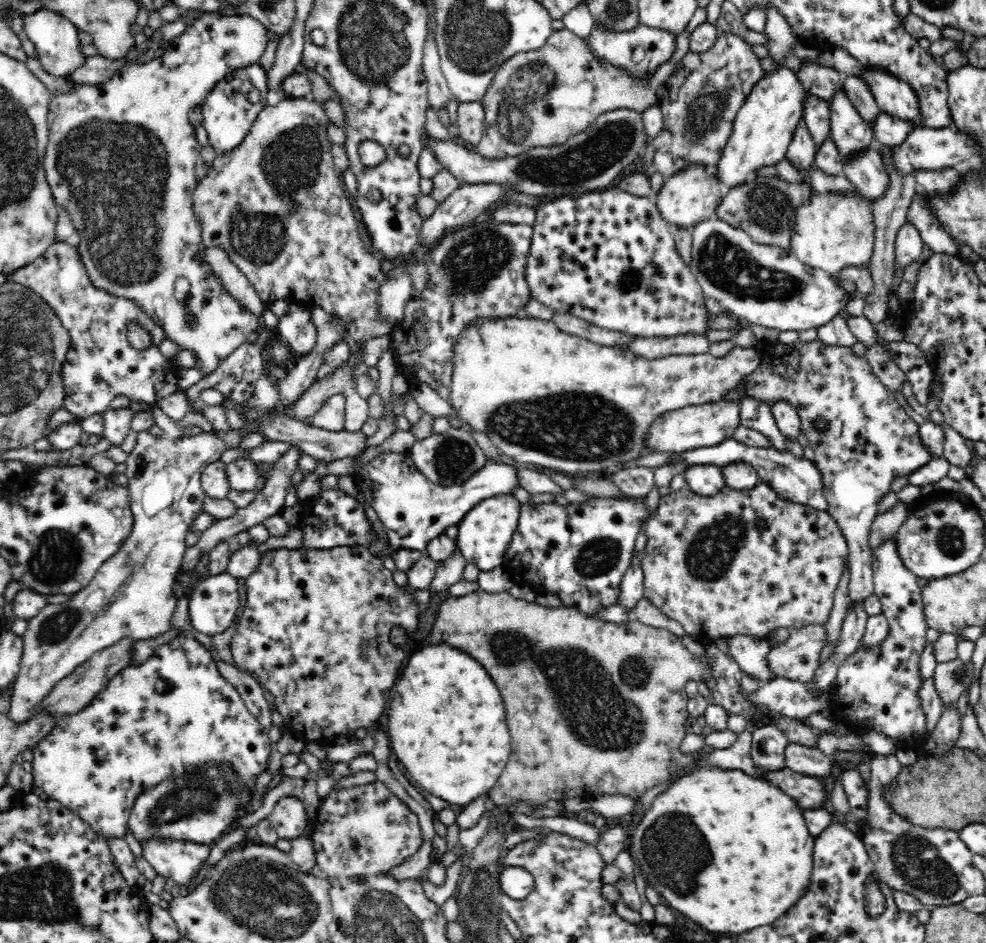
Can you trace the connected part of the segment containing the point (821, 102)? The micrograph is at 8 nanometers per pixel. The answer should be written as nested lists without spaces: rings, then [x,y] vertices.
[[[806,91],[802,117],[807,123],[807,128],[812,133],[816,146],[830,135],[830,105],[827,100],[819,98],[810,91]]]

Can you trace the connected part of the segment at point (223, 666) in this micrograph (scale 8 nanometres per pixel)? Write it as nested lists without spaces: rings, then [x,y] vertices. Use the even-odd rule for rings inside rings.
[[[216,660],[215,664],[218,673],[238,692],[248,712],[251,712],[258,722],[268,729],[272,724],[272,716],[260,683],[242,669],[234,668],[232,664],[228,664],[224,660]]]

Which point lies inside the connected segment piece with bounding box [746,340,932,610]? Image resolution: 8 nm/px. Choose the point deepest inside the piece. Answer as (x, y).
(868, 440)

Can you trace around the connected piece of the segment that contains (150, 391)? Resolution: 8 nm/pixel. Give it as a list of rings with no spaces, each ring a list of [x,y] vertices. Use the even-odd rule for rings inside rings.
[[[67,241],[53,242],[47,251],[42,253],[42,256],[34,259],[30,264],[6,274],[6,277],[12,282],[31,288],[40,295],[55,310],[61,324],[70,334],[70,350],[66,354],[66,362],[62,366],[62,380],[64,391],[66,391],[64,408],[72,414],[86,418],[94,413],[106,412],[109,409],[108,404],[118,396],[126,396],[130,403],[147,404],[151,411],[151,408],[157,406],[162,398],[180,390],[177,383],[176,366],[162,355],[158,347],[167,339],[166,332],[136,301],[120,298],[94,286],[78,252],[78,245],[72,246]],[[132,320],[137,320],[152,332],[152,346],[148,346],[146,350],[136,350],[127,341],[126,326]]]

